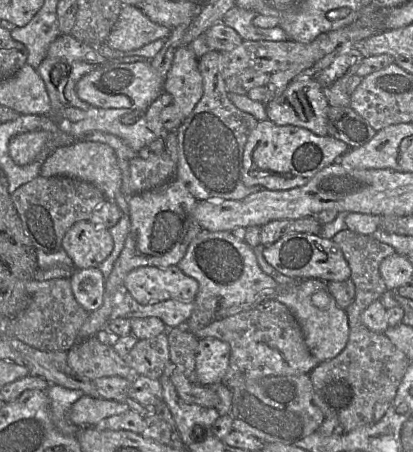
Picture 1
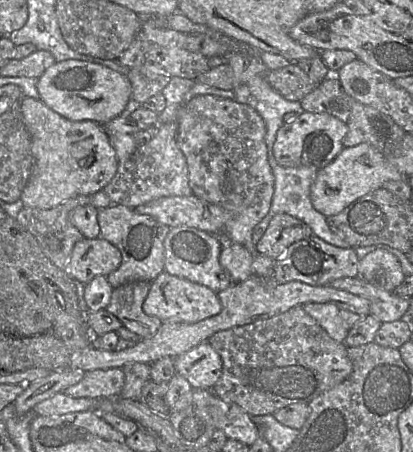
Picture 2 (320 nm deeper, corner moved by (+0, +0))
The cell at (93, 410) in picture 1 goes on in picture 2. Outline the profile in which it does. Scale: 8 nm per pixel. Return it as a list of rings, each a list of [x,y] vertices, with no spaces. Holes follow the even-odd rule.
[[[57,393],[36,404],[33,411],[40,416],[59,416],[72,412],[96,411],[97,400],[100,399],[73,398],[65,393]]]

